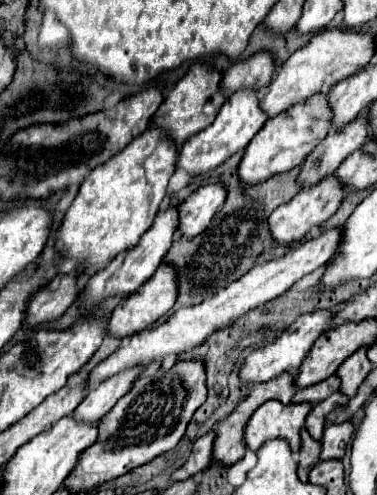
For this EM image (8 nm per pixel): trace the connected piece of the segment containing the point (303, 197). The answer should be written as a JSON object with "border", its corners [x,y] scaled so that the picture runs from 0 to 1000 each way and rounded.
{"border":[[[870,356],[859,360],[849,372],[828,376],[822,384],[796,384],[769,408],[737,416],[716,440],[711,440],[711,457],[716,457],[716,477],[727,489],[743,489],[743,493],[780,493],[780,489],[796,489],[822,465],[828,457],[854,457],[902,416],[912,400],[912,388],[907,388],[907,376],[897,372],[897,364],[886,356]]]}

